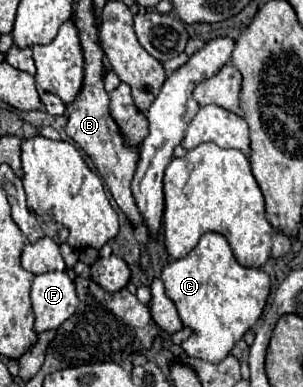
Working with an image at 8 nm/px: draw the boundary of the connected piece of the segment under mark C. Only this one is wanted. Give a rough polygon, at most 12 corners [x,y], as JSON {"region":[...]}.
{"region":[[205,233],[163,269],[193,331],[187,355],[221,363],[257,323],[271,289]]}

